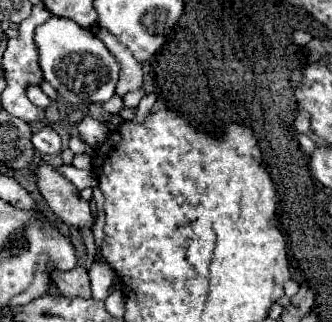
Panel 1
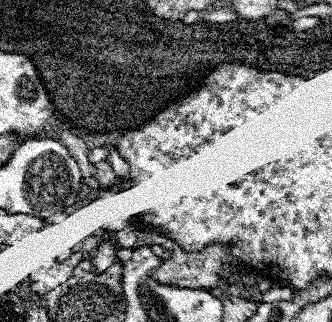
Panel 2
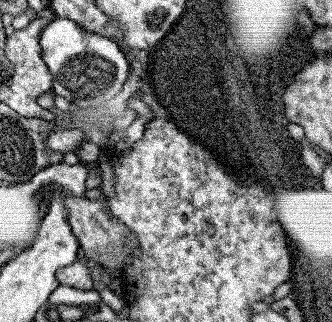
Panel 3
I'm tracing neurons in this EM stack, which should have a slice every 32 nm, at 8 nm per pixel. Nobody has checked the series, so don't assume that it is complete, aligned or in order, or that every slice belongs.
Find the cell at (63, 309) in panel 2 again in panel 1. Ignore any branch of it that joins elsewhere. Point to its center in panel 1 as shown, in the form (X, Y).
(0, 140)

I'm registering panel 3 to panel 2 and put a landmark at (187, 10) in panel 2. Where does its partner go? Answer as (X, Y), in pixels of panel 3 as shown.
(301, 123)

